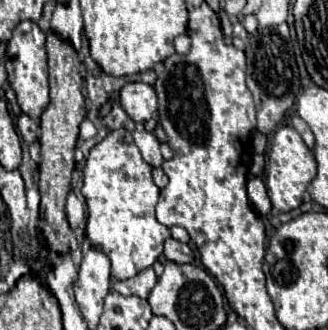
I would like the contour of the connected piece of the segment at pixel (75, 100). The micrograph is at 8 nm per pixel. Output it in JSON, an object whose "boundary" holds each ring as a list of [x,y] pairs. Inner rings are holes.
{"boundary":[[[47,33],[49,55],[49,85],[51,101],[41,117],[41,165],[39,165],[39,193],[41,193],[41,229],[49,247],[57,253],[69,251],[69,223],[65,213],[65,199],[69,193],[71,173],[75,169],[75,143],[79,137],[79,125],[85,119],[85,97],[81,93],[81,61],[69,41],[63,41],[55,33]]]}

